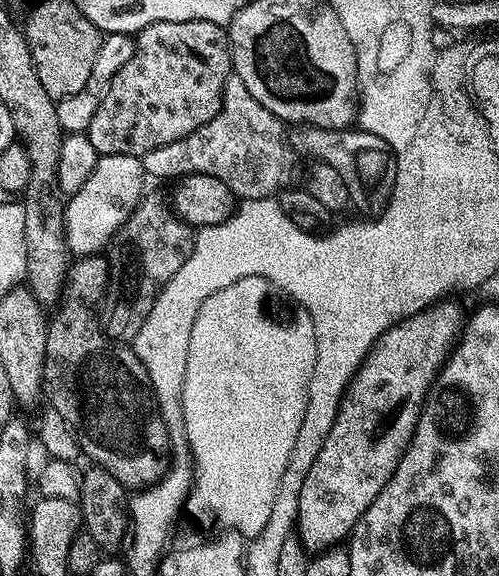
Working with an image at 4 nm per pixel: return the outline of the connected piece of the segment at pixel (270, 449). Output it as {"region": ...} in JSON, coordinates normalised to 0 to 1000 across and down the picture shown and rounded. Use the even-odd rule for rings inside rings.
{"region":[[[493,479],[411,517],[379,580],[379,622],[371,628],[367,738],[391,797],[391,837],[371,889],[375,896],[433,903],[441,918],[463,918],[487,934],[519,931],[539,892],[547,892],[549,868],[611,726],[615,672],[631,634],[631,575],[619,545],[593,540],[577,569],[541,556],[527,536],[535,507],[531,483]]]}

